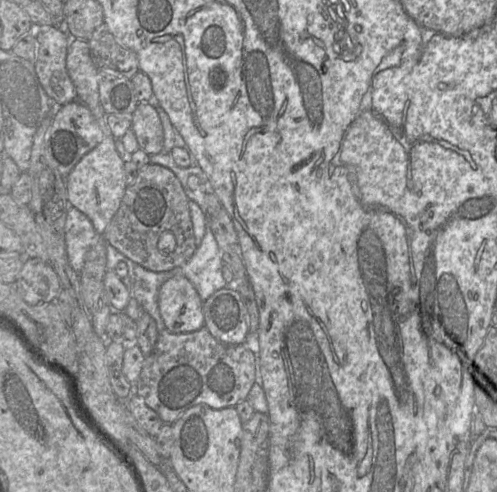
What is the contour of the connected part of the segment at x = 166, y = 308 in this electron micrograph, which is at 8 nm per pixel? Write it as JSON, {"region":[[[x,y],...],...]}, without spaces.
{"region":[[[175,275],[159,288],[160,316],[171,333],[190,333],[204,328],[202,305],[199,294],[185,276]]]}

